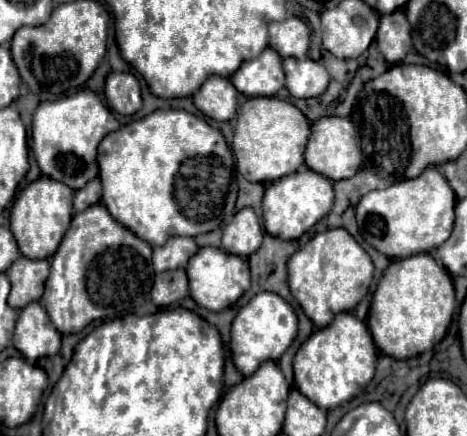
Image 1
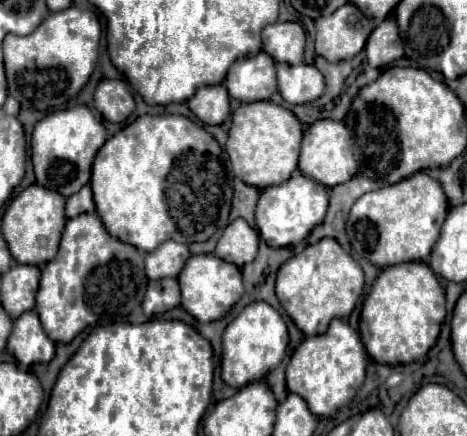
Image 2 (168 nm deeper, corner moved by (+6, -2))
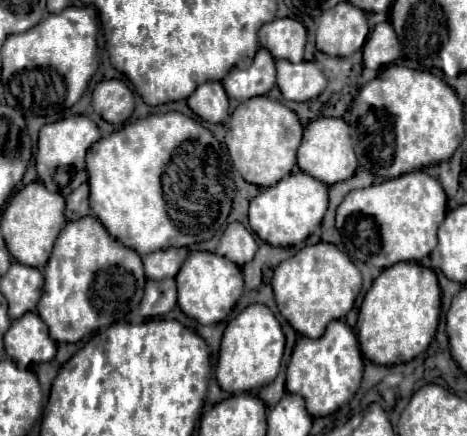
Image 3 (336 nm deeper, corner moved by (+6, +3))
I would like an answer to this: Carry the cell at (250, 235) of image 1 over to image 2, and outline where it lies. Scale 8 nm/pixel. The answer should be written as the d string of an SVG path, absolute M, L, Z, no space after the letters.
M235 219L227 229L223 231L215 255L227 263L233 265L247 265L255 259L259 245L259 235L253 227L247 225L245 219Z

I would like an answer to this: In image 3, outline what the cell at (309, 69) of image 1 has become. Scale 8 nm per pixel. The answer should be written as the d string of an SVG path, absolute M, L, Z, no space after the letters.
M277 60L277 86L287 100L305 102L317 98L327 80L315 62L285 62Z

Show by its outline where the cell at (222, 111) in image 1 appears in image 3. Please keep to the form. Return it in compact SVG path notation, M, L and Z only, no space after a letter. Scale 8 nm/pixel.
M205 82L187 98L189 108L205 122L223 122L229 114L229 100L221 82Z

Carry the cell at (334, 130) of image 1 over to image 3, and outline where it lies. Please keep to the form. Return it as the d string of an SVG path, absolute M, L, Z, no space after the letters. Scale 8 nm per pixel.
M321 116L321 118L309 122L305 126L303 142L299 146L299 164L297 166L327 186L351 178L355 174L355 168L357 168L357 158L353 152L351 134L349 134L349 126L345 124L345 120Z

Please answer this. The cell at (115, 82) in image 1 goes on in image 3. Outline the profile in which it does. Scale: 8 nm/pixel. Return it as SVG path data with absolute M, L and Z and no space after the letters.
M103 80L93 88L95 112L111 122L123 124L133 114L133 92L121 80Z

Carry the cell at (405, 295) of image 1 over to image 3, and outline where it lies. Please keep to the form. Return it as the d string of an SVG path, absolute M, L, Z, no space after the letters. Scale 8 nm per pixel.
M399 262L397 266L385 268L365 294L359 310L357 338L361 352L375 364L403 364L423 354L439 324L441 312L441 290L433 270L417 262Z

